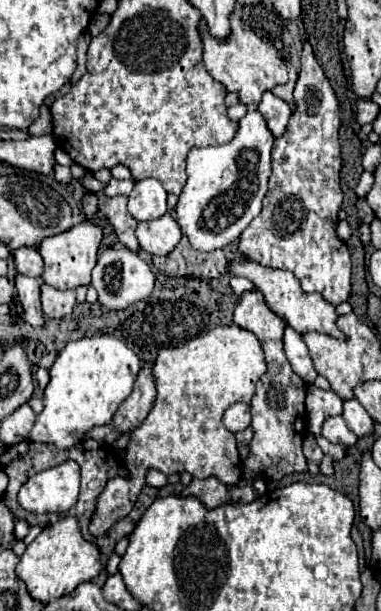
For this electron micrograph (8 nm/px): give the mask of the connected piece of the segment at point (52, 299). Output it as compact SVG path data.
M41 285L41 303L43 303L43 313L47 317L65 317L69 313L73 313L75 309L75 289L55 289L51 285Z

